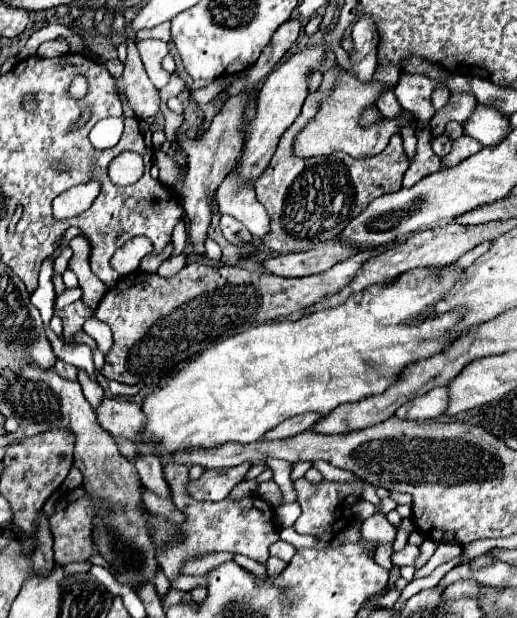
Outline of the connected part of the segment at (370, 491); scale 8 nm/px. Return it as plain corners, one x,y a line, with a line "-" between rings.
371,484
365,485
365,487
363,488
362,496
364,500
374,505
375,513
385,515
380,508
381,499
377,496
376,488
373,485

